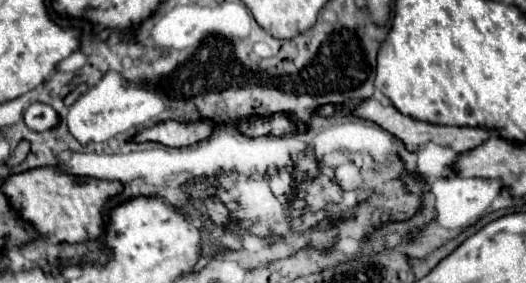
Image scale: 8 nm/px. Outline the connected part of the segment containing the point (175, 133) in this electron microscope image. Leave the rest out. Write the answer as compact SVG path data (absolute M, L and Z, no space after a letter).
M167 120L153 128L141 130L135 136L135 142L153 140L153 142L159 142L159 144L165 144L171 148L183 148L183 146L191 146L191 144L207 138L213 128L215 128L215 124L211 120L201 120L201 122L191 122L191 124Z

